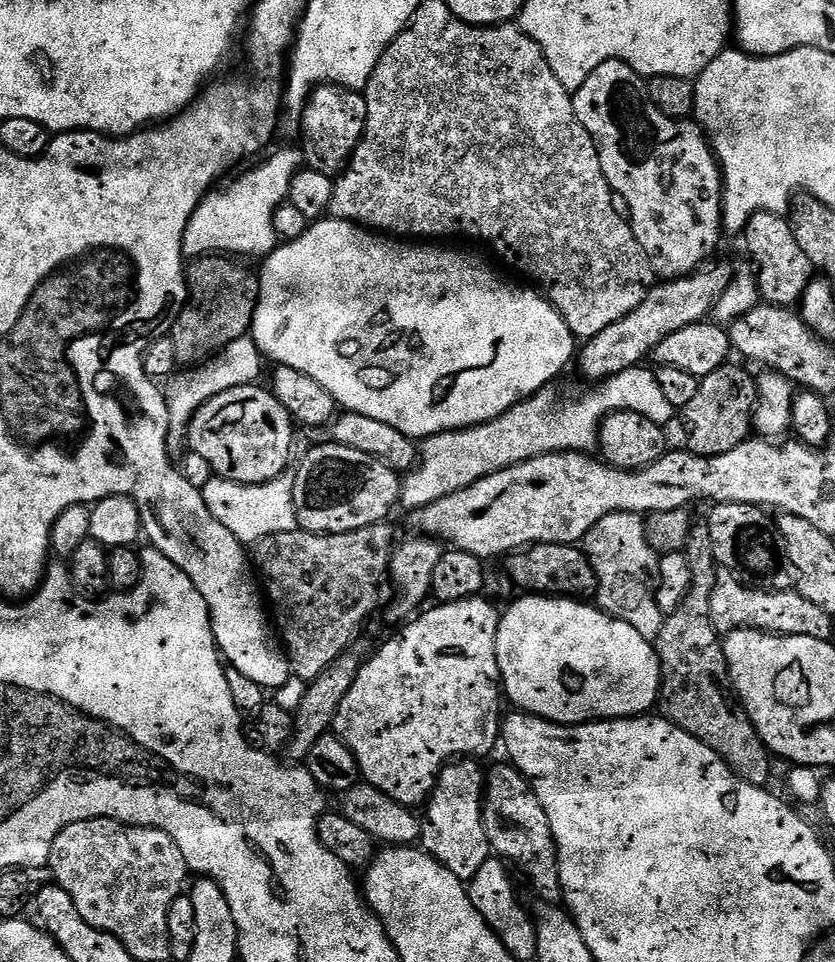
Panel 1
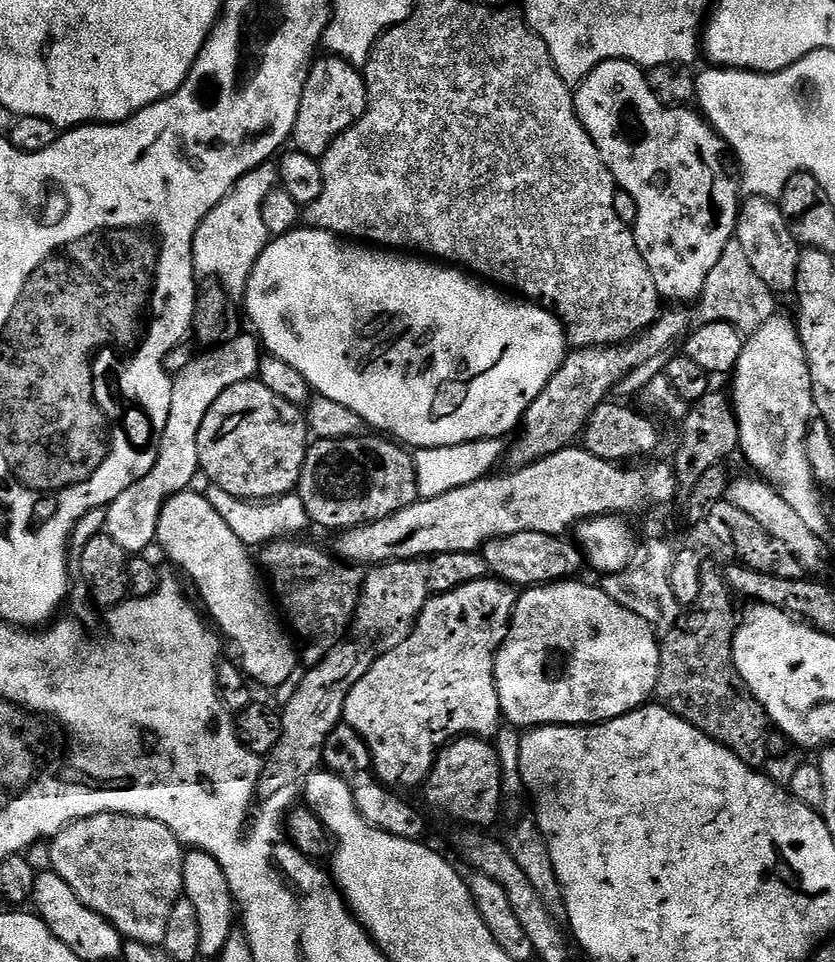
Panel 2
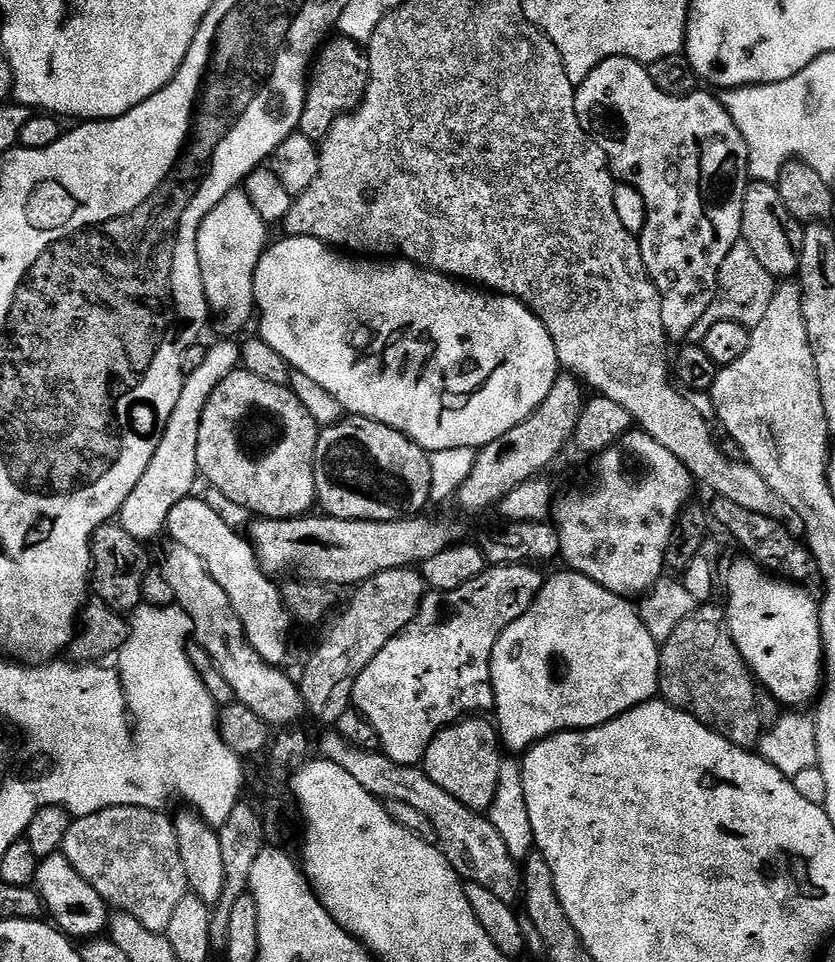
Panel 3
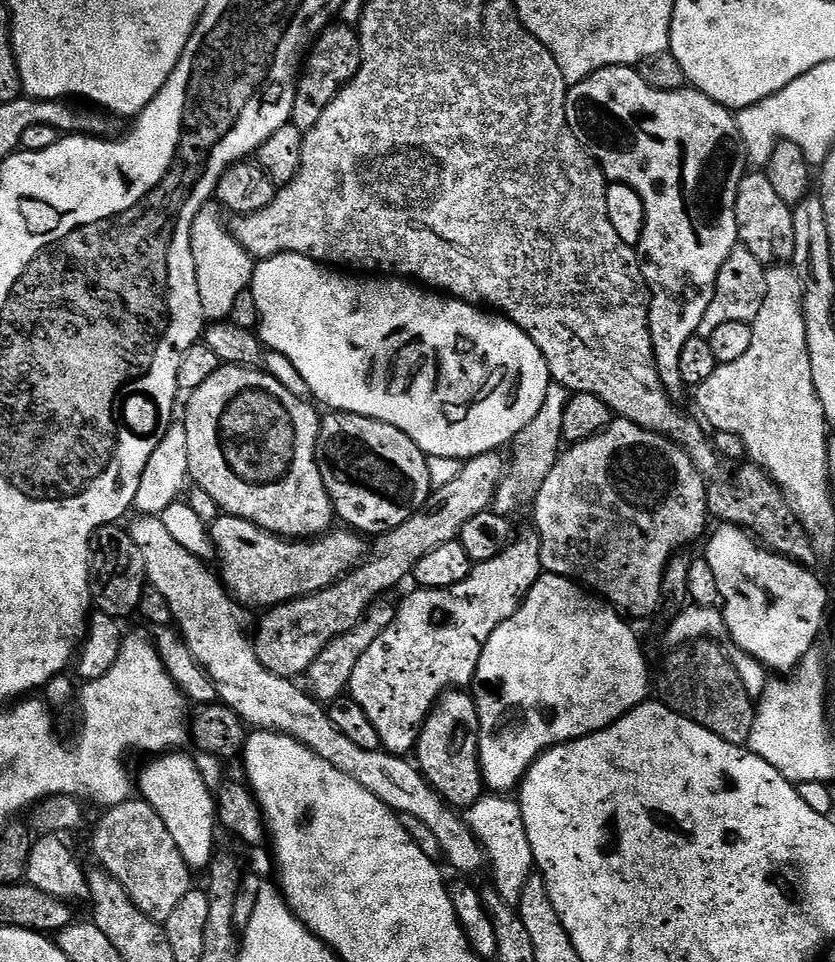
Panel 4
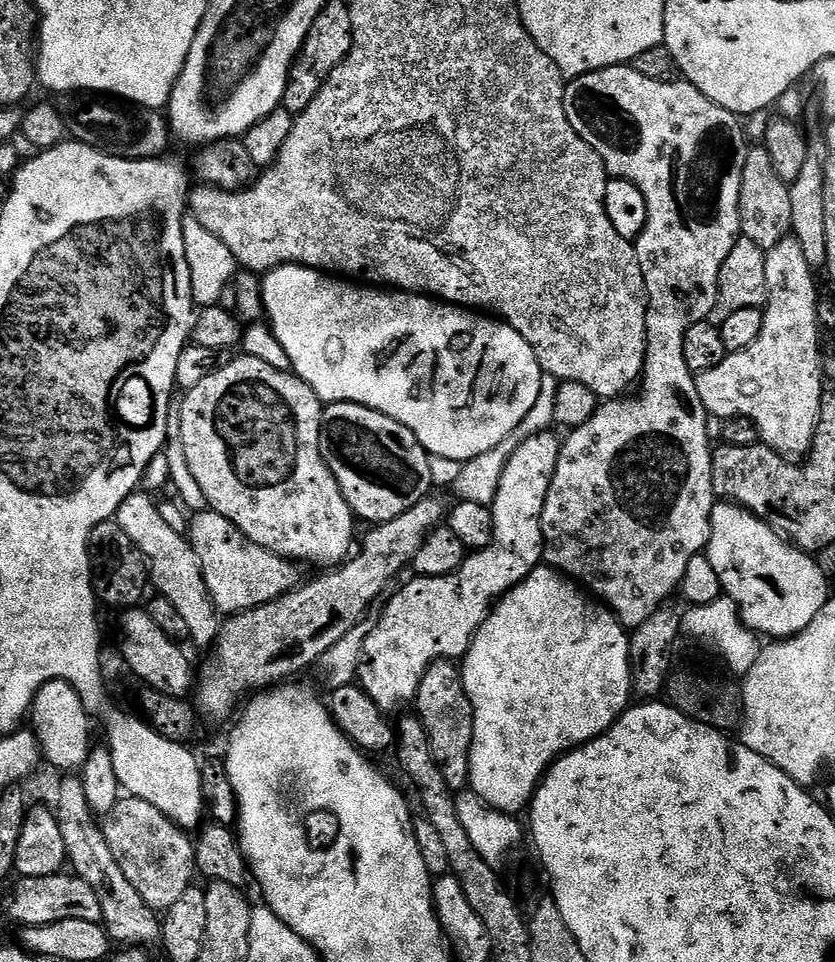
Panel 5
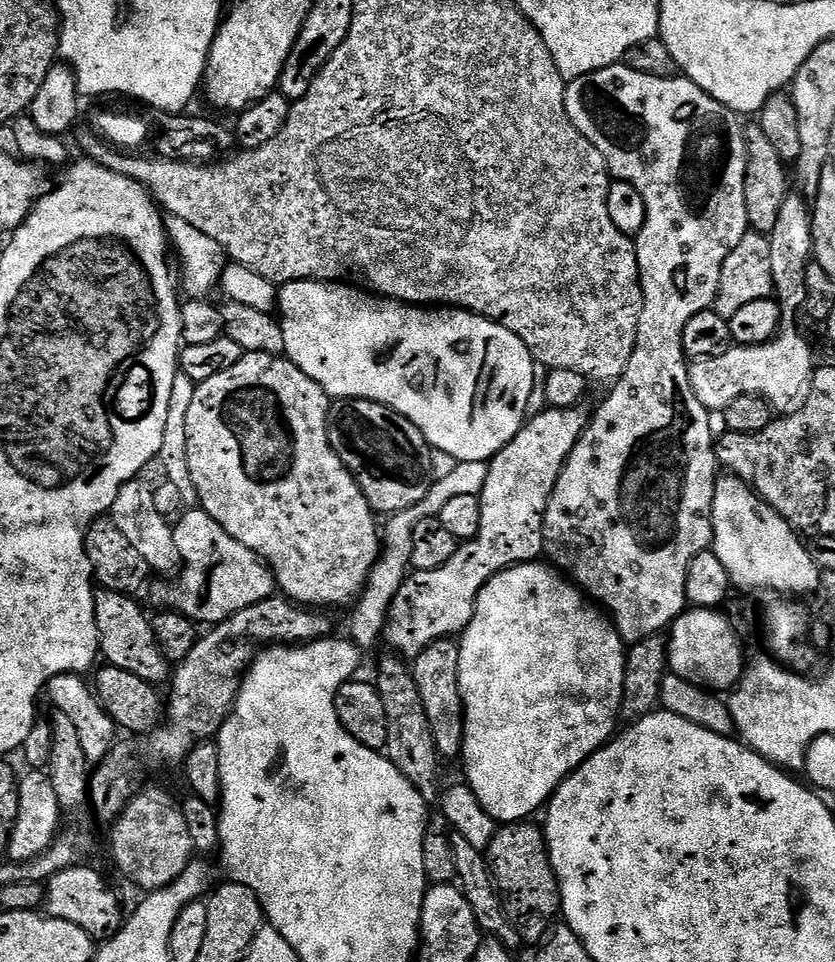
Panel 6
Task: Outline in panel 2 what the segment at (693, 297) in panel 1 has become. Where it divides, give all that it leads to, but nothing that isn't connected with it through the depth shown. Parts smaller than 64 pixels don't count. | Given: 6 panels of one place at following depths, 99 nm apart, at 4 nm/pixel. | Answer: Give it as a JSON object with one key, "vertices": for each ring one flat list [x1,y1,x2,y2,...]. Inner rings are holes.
{"vertices":[[684,306,673,308,676,308,673,312,661,311,659,318,649,328,623,344,569,351,550,382,546,382,542,394,538,394,538,398,530,402,520,422,519,432,515,437,517,440,507,445,507,467,512,470,525,468,550,454,558,454,558,450,573,447,581,439,592,411,611,397,608,395,611,394,612,387,623,376,630,375,635,368,658,359,663,352,671,353,672,343,685,335,689,329,689,309]]}

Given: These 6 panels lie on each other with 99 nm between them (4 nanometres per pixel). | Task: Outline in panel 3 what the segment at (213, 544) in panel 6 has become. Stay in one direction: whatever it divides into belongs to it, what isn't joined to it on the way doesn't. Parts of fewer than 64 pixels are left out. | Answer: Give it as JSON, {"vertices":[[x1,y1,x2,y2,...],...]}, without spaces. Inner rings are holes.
{"vertices":[[305,514,290,520,256,518,246,528,247,539,256,551,260,569,267,575,276,578,295,574,299,579,325,586,358,586,363,580,386,570,423,565,426,558,434,558,434,554,457,543,463,532,458,521,431,520,428,514,386,522,339,520,323,514]]}

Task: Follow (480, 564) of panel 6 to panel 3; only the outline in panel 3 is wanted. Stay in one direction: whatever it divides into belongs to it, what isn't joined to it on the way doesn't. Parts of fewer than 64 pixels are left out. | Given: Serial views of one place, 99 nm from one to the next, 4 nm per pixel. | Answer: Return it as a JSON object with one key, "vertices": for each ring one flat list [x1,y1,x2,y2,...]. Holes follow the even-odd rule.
{"vertices":[[530,564,488,566,485,567,482,574,478,574,478,578,466,582,466,586,458,586,458,590,450,590,449,592,429,591,425,595,423,602,420,604,418,614,404,627,403,632,399,636,394,637,390,642,386,642,386,646,382,646,382,650,378,650,374,662,370,662,370,666,366,666,366,670,362,670,362,674,358,674,358,682,354,682,352,703,355,711,361,712,370,722,370,726,374,726,374,734,378,734,378,738,380,739,379,751,399,764,419,765,424,759,430,742,444,728,449,728,457,720,463,720,473,714,488,714,495,709,496,695,492,693,491,682,492,651,500,635,518,618,522,618,522,614,526,614,528,607,535,602,536,595,542,590,546,579,545,573,542,574,540,571,541,569,539,567]]}

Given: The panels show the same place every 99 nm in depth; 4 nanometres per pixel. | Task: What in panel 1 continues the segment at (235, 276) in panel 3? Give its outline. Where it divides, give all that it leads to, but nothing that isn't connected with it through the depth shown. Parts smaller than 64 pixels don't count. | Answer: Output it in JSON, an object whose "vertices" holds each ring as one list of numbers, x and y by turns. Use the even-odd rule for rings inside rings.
{"vertices":[[301,147,282,148,256,168,242,175,232,186,210,192,191,215,183,234,183,252,193,260,205,255,231,255,238,258,258,255,262,258,278,246,273,216,278,205,288,198,293,178,305,167]]}

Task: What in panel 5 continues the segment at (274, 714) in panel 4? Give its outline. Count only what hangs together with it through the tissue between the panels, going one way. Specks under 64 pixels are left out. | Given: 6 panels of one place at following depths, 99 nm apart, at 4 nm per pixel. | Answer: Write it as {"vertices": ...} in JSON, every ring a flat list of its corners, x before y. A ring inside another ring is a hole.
{"vertices":[[144,490,131,492,116,511,114,519,122,530,126,530,126,538,142,550,148,562,151,587,156,588,155,591,164,596,166,602,171,602,182,622,186,622,187,639,193,640,200,648,211,649,216,643,216,635,220,633,222,616,212,604,198,554,192,549,191,539,181,529,180,533,147,495,151,496]]}

